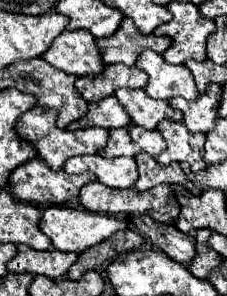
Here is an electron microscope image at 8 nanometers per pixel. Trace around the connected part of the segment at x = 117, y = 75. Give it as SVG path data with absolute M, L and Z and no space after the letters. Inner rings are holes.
M115 63L105 65L105 69L95 77L81 77L75 81L75 89L87 103L113 95L113 91L119 87L143 89L145 85L147 85L147 75L141 73L141 69Z

